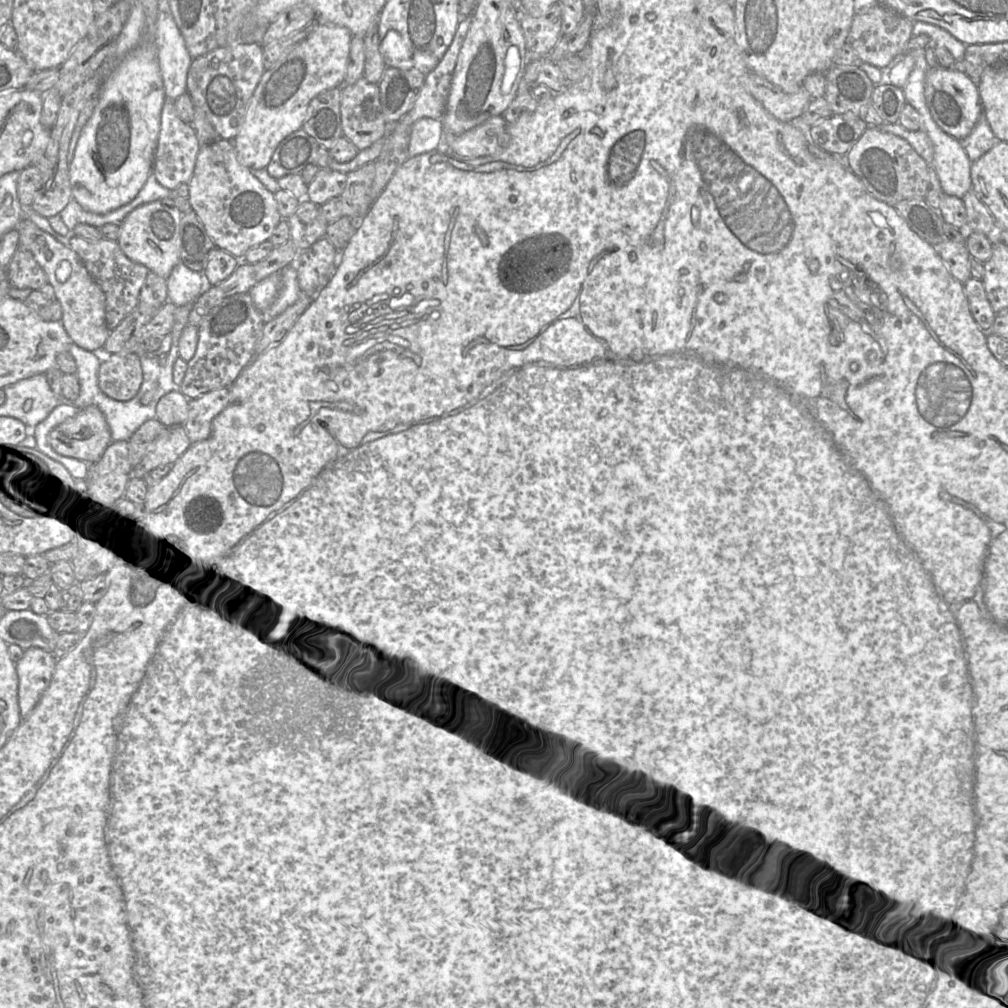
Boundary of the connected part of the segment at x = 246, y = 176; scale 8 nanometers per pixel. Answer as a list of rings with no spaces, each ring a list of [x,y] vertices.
[[[216,139],[200,145],[192,177],[188,182],[191,208],[203,223],[216,247],[236,258],[267,241],[282,219],[274,194],[243,166],[232,140]]]

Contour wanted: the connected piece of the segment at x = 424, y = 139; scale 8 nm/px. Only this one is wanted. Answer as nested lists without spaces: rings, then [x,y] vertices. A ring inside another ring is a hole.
[[[421,118],[411,126],[408,147],[409,158],[444,149],[442,119]]]

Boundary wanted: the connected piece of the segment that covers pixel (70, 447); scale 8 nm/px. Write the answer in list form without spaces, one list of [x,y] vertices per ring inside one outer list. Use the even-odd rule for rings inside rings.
[[[91,405],[56,426],[49,433],[48,442],[64,457],[95,464],[112,439],[105,416],[98,407]]]

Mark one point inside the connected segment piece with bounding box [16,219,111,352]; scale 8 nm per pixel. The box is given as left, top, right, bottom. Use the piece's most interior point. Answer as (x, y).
(83, 302)

